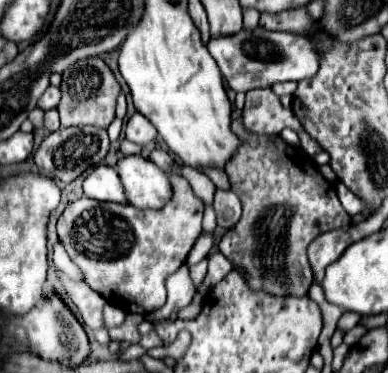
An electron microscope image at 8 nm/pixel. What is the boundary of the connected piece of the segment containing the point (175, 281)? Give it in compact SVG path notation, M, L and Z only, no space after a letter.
M183 264L177 272L169 274L167 280L165 280L165 286L167 286L167 304L153 312L153 314L146 314L145 319L149 320L153 324L155 318L165 318L171 314L171 310L181 310L183 306L187 306L195 294L195 286L189 278L189 270L187 270L187 264Z

